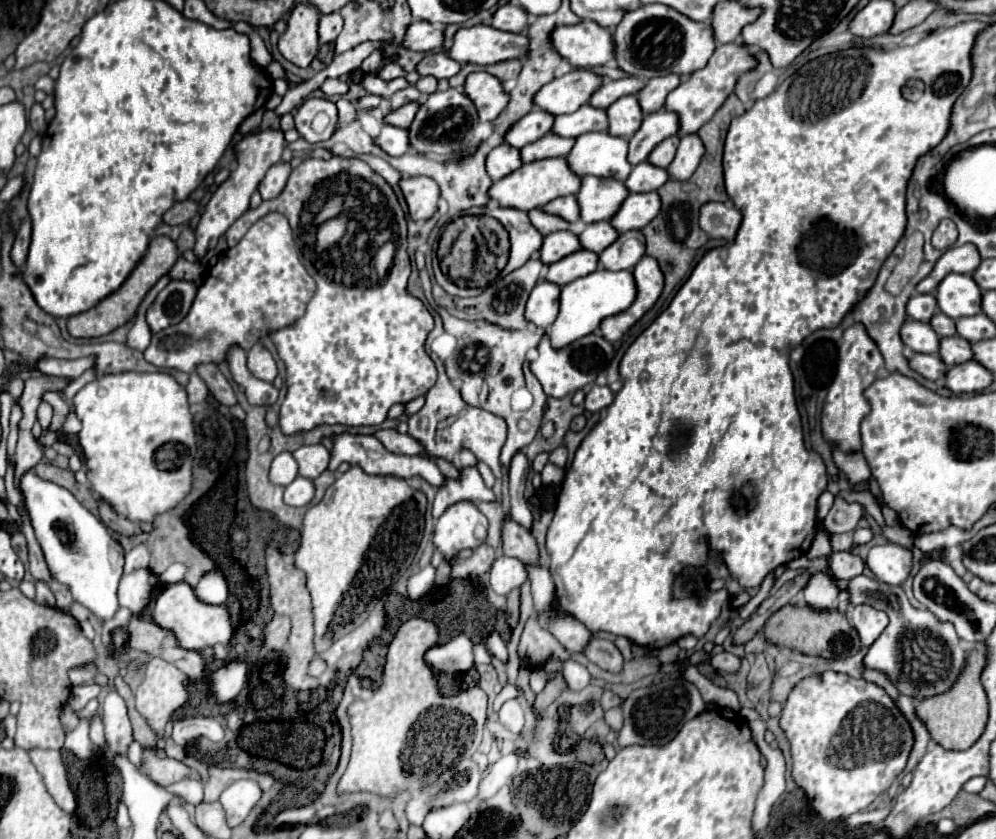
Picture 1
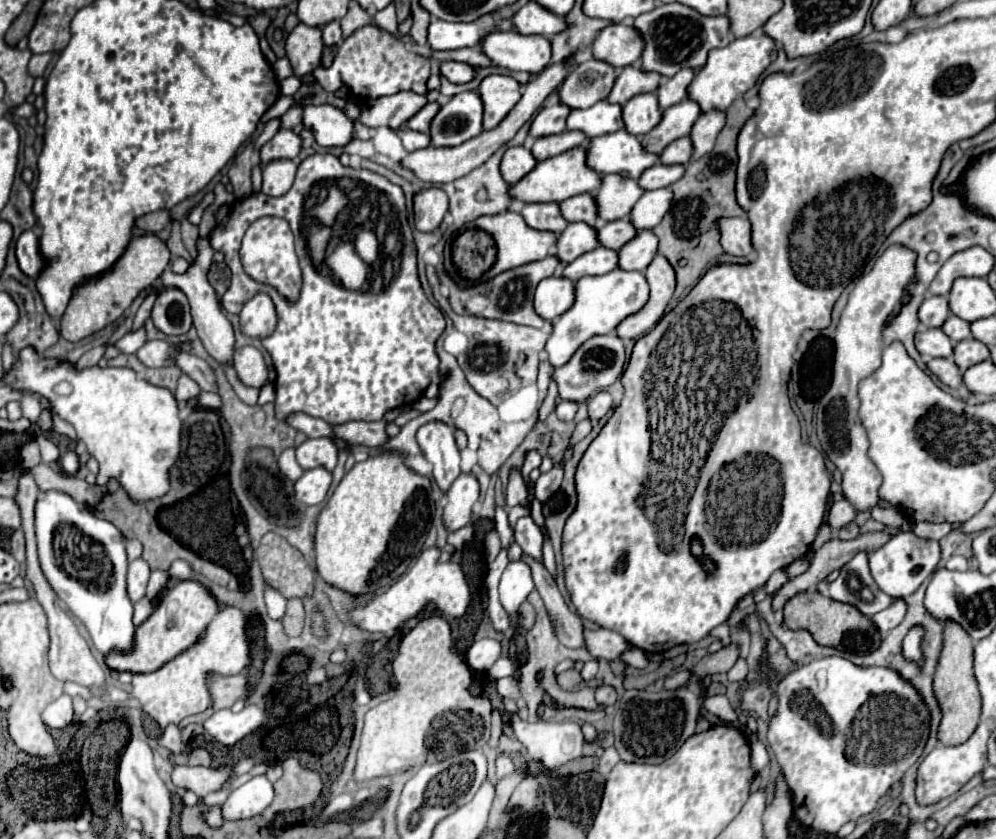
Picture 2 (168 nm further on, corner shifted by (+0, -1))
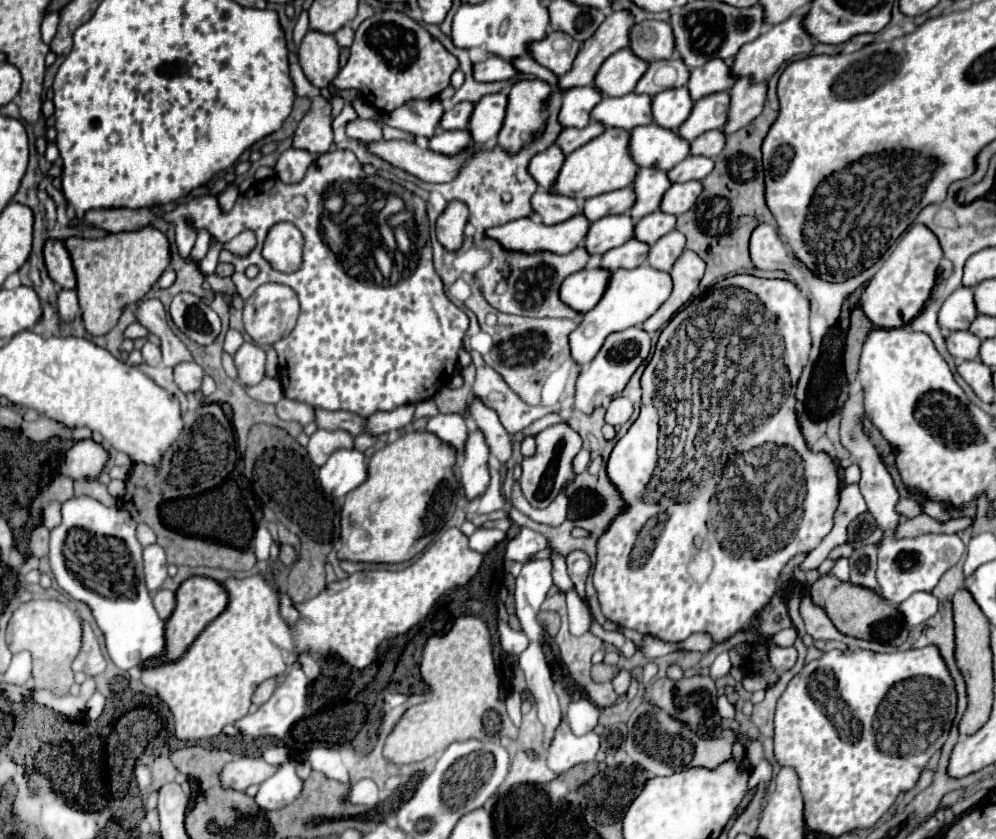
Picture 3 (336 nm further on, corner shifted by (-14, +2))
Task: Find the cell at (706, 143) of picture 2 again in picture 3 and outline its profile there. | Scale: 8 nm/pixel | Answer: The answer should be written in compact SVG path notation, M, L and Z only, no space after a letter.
M740 78L730 88L728 124L724 124L722 132L732 134L748 126L762 112L764 100L766 100L766 84L752 84L748 78Z

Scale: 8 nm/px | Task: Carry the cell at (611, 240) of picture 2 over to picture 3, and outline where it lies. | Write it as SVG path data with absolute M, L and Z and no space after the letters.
M660 210L644 216L642 220L636 222L634 226L634 238L652 246L658 238L662 238L666 232L674 230L676 226L676 218L670 214L664 214Z

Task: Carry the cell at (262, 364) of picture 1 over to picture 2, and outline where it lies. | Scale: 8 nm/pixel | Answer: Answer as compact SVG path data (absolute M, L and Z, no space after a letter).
M242 347L234 351L234 369L238 379L248 387L262 387L268 381L268 371L262 353L256 347Z

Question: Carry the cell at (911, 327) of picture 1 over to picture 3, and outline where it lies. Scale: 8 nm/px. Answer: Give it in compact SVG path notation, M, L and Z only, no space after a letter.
M958 330L946 338L946 348L958 360L974 360L978 356L980 340L968 330Z

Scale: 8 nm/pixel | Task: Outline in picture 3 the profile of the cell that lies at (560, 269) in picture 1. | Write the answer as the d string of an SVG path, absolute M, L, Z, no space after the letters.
M636 238L628 240L626 244L608 250L602 256L600 268L604 270L618 270L618 268L638 268L642 264L646 264L646 256L648 256L648 246L644 242L638 242Z

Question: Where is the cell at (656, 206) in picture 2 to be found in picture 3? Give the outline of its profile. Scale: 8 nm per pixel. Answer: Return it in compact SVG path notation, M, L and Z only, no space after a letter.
M684 182L684 184L672 184L666 194L662 196L660 202L660 210L672 216L680 216L684 212L688 212L694 204L698 194L702 192L702 184L700 182Z

